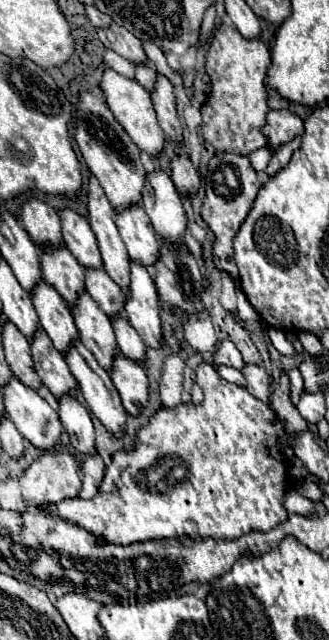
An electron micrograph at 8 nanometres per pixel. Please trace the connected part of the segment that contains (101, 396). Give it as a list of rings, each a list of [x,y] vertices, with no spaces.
[[[75,340],[75,344],[73,344],[63,356],[65,356],[65,362],[69,364],[71,374],[73,374],[75,380],[79,382],[79,390],[81,390],[81,394],[85,396],[89,410],[105,424],[105,428],[107,428],[109,432],[113,432],[115,436],[119,436],[119,434],[121,434],[121,428],[123,428],[123,424],[125,424],[125,420],[127,420],[127,412],[125,412],[125,408],[121,406],[119,392],[115,390],[115,386],[113,386],[113,382],[111,382],[111,378],[109,378],[109,372],[99,366],[99,362],[95,360],[95,356],[93,356],[79,340]]]

